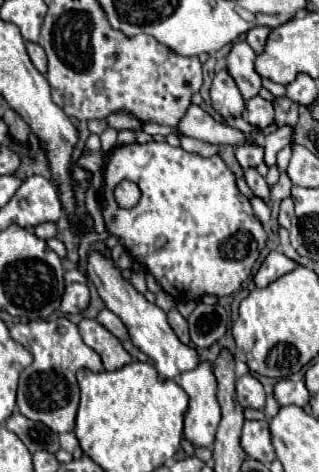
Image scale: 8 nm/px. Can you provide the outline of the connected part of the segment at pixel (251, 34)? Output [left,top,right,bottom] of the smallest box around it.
[245,26,269,52]

